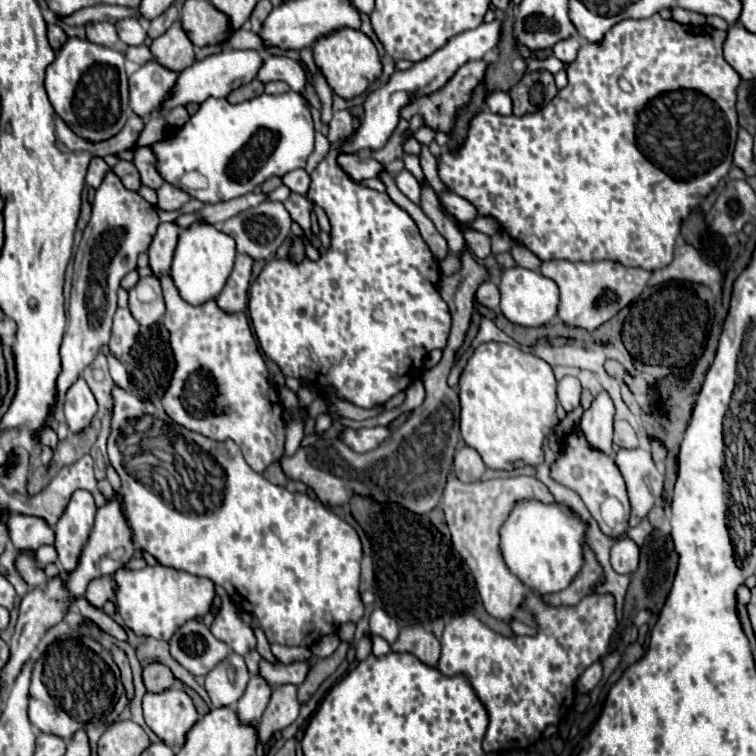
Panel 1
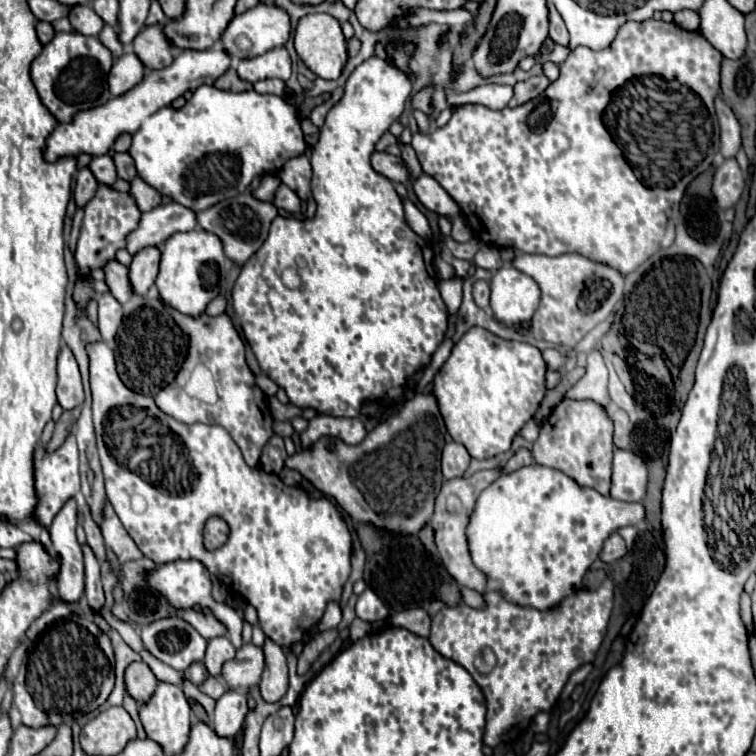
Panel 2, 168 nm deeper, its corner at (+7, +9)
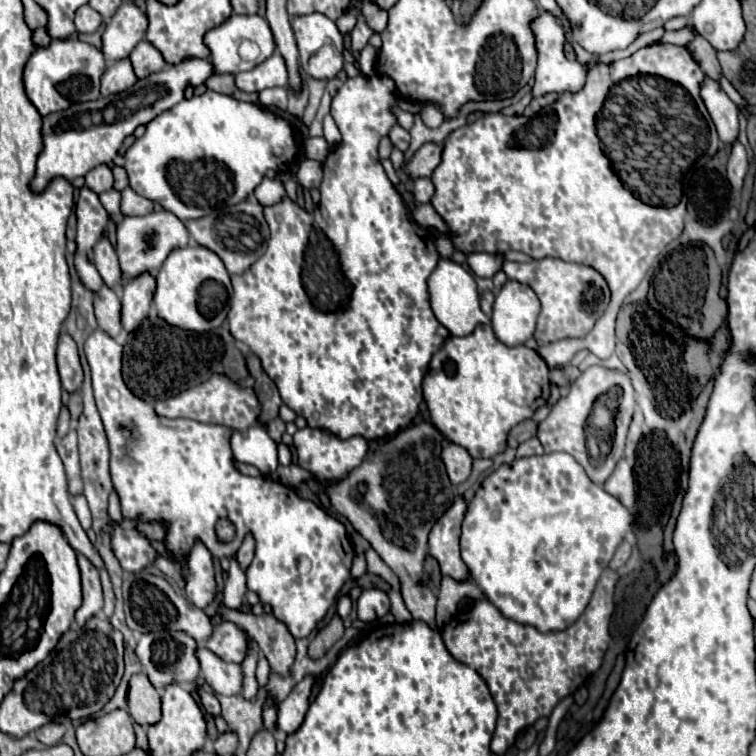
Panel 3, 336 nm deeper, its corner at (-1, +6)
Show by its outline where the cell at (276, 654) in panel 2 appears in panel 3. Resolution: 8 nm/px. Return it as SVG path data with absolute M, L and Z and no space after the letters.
M219 606L219 616L223 620L231 620L243 626L253 636L253 640L269 660L271 672L275 674L289 672L295 660L295 638L281 620L277 620L273 614L255 616L255 614L243 614L239 610L227 610L223 606Z

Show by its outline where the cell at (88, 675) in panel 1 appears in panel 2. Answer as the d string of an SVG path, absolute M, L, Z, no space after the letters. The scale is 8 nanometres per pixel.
M79 615L55 619L37 635L33 645L29 647L27 657L19 667L19 673L13 679L13 705L19 709L23 723L35 729L45 725L59 725L63 721L63 715L87 715L107 701L115 683L113 665L115 659L111 639L91 619Z

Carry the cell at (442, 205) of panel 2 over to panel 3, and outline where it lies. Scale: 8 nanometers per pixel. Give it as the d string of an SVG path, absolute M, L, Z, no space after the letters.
M415 178L413 182L413 196L417 192L417 202L429 202L431 194L435 194L435 186L431 178Z

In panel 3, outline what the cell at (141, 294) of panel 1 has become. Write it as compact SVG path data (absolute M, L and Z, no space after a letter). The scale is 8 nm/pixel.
M99 238L99 242L95 244L93 248L93 264L97 266L103 282L107 286L117 286L121 284L121 278L119 278L119 260L117 260L117 254L115 254L115 248L111 246L109 238Z

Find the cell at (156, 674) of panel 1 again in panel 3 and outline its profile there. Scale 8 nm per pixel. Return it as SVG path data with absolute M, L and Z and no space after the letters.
M135 674L127 690L127 706L131 718L141 726L157 724L161 718L159 692L147 682L145 674Z

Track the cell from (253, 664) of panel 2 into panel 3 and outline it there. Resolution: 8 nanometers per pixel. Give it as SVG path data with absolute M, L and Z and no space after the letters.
M197 648L195 656L201 666L203 680L217 692L217 694L239 694L241 692L241 680L243 672L239 664L229 664L219 660L217 654L213 654L207 648Z

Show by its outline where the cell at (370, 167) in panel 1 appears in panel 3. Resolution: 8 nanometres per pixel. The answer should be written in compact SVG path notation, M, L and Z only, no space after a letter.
M423 144L417 154L403 166L403 172L415 180L421 176L429 176L441 162L441 154L443 154L443 144Z

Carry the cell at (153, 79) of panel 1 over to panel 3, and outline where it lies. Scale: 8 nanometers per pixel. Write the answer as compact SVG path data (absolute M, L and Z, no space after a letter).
M127 58L119 60L103 72L103 76L101 76L101 94L103 96L119 94L123 90L129 90L135 82L137 82L137 78L135 78L135 72L131 70L131 62L127 62Z

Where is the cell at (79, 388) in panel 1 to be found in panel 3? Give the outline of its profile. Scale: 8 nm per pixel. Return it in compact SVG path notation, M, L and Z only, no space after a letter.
M67 332L59 334L57 370L59 370L59 376L61 376L61 384L67 392L79 390L79 386L83 382L83 370L81 370L81 364L79 364L77 344Z

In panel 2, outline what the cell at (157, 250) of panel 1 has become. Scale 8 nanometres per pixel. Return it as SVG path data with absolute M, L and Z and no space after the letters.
M145 247L133 257L133 263L129 267L129 279L135 293L145 295L147 289L155 283L159 275L159 259L161 259L159 247Z

